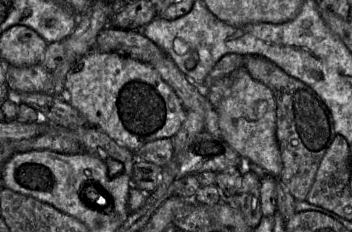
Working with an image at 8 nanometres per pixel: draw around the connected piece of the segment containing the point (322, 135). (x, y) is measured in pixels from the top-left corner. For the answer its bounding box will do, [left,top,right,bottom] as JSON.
[244,55,336,201]

